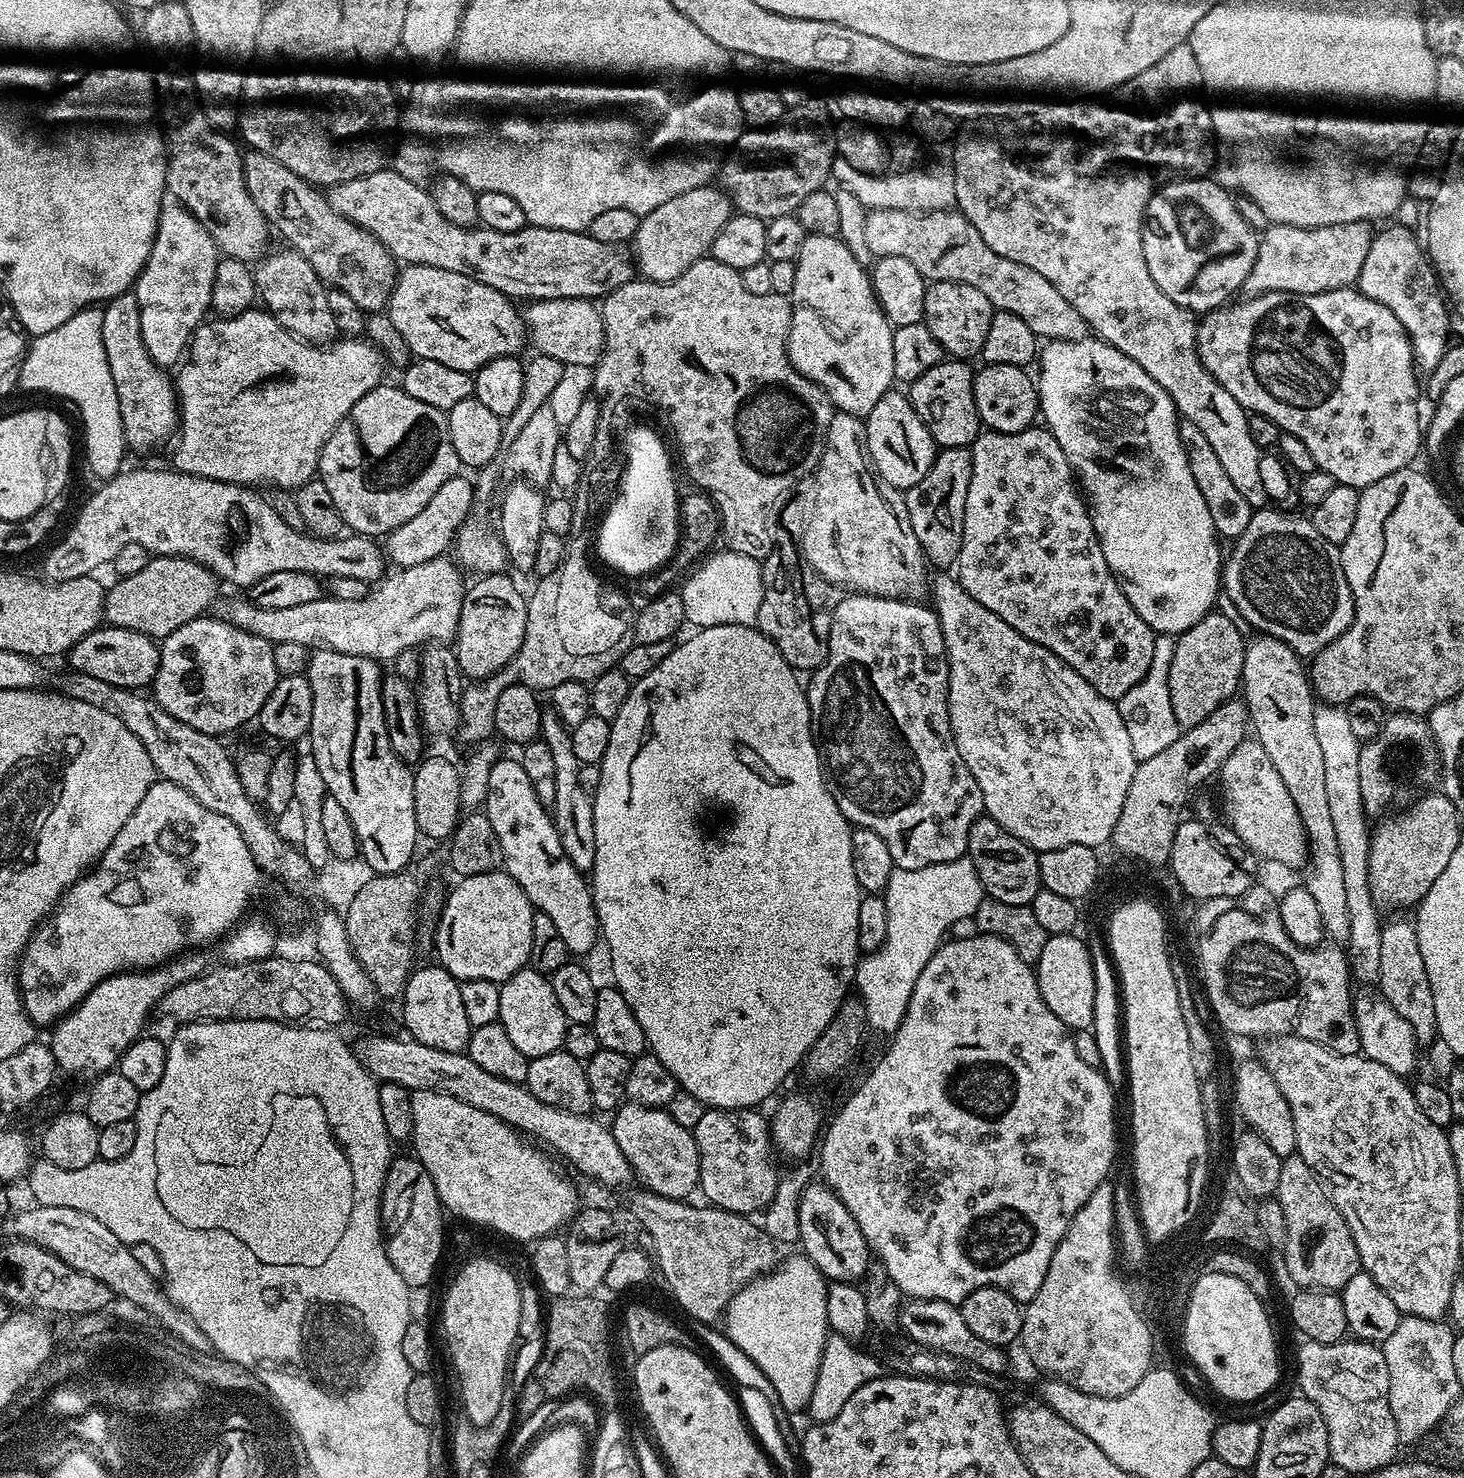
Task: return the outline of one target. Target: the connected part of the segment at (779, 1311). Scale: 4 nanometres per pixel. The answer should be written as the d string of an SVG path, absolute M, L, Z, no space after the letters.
M803 1254L792 1256L783 1264L784 1261L771 1272L764 1273L742 1290L738 1290L728 1303L722 1320L723 1323L728 1323L726 1335L729 1339L761 1368L774 1386L779 1407L789 1414L795 1414L800 1411L803 1413L811 1401L811 1392L818 1378L824 1343L830 1333L828 1314L824 1307L828 1297L828 1284L826 1277L814 1266L814 1262L810 1262Z

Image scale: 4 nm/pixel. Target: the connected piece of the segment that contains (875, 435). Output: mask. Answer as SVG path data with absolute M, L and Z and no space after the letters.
M890 390L878 398L878 406L870 410L864 420L870 458L890 486L907 490L926 477L938 453L935 438L926 430L922 418L914 410L911 399L897 390Z

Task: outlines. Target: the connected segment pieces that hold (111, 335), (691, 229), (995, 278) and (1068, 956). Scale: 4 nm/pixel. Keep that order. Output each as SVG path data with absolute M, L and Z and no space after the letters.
M135 295L115 296L102 308L102 346L106 346L106 362L110 362L110 375L114 377L114 386L118 390L118 410L122 414L124 442L136 452L152 452L159 444L173 439L178 428L178 393L174 380L165 369L159 368L142 342L142 322L140 307L136 305Z
M716 186L688 190L686 194L664 202L658 206L658 210L650 210L641 219L636 237L630 241L637 273L643 279L659 284L682 278L682 274L686 274L694 262L705 259L711 253L714 238L718 238L718 230L726 226L733 214L727 192Z
M871 210L866 218L866 241L872 251L873 257L893 256L894 258L907 258L914 262L925 281L935 282L962 282L966 286L974 286L974 290L982 290L986 298L990 298L993 309L1018 314L1030 330L1034 330L1037 338L1050 340L1082 340L1089 335L1088 323L1038 274L1038 270L1030 270L1030 266L1022 266L1018 262L1010 262L1010 258L1002 258L1002 254L994 254L986 242L982 242L982 234L970 226L970 222L959 212L949 210L947 212L903 212L902 210Z
M1079 935L1049 936L1042 958L1035 964L1036 981L1050 1010L1069 1030L1091 1028L1094 1018L1095 972L1087 943Z

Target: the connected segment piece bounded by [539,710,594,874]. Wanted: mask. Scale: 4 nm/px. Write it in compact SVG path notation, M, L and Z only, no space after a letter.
M551 710L542 711L539 739L546 742L550 754L554 758L554 802L550 806L552 821L558 830L558 842L562 842L562 850L566 858L579 872L591 873L594 866L594 806L593 797L582 786L580 781L580 760L574 758L574 742L572 733Z

